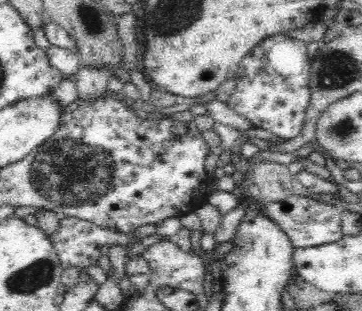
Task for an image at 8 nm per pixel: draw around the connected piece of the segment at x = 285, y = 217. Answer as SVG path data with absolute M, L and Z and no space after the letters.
M293 193L285 200L263 203L262 212L285 232L293 249L331 244L344 236L341 227L341 210L333 204L325 204L310 197Z

